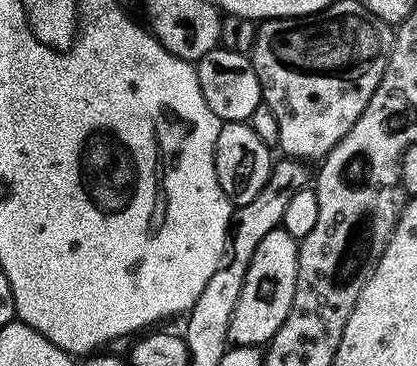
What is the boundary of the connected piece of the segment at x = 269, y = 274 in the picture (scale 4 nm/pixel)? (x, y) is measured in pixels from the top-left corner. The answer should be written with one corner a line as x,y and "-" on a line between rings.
281,228
268,232
268,236
256,244
252,264
248,264
248,276
244,276
244,289
232,312
232,324
228,324
228,336
233,345
265,347
272,336
276,336
280,324
284,324
296,292
298,244
299,239

